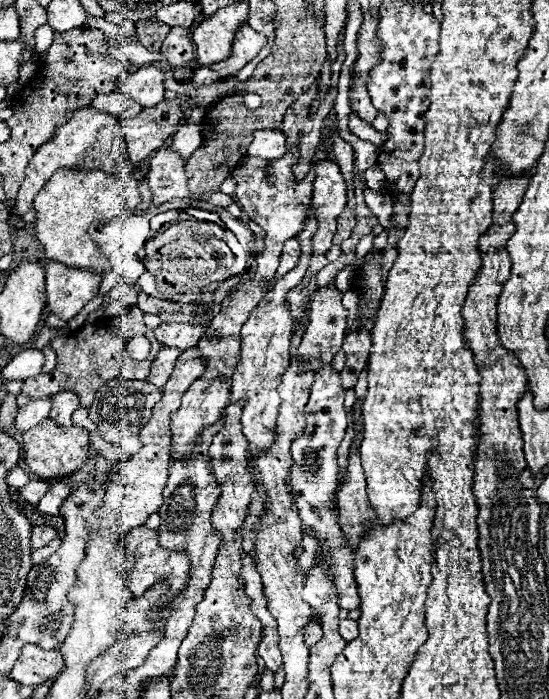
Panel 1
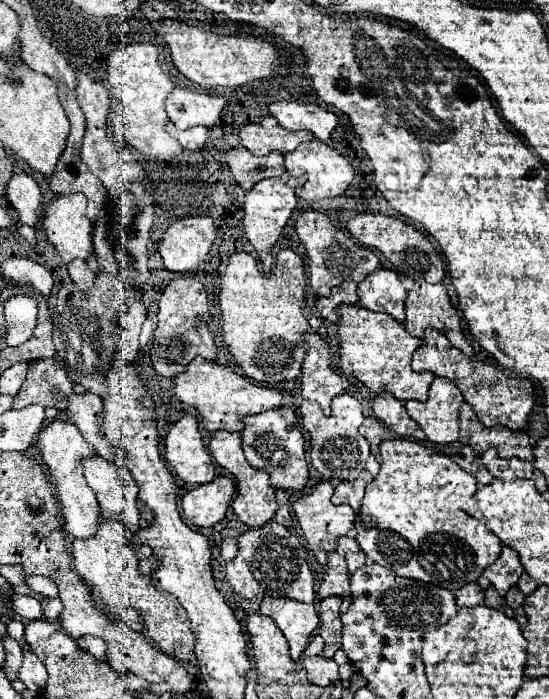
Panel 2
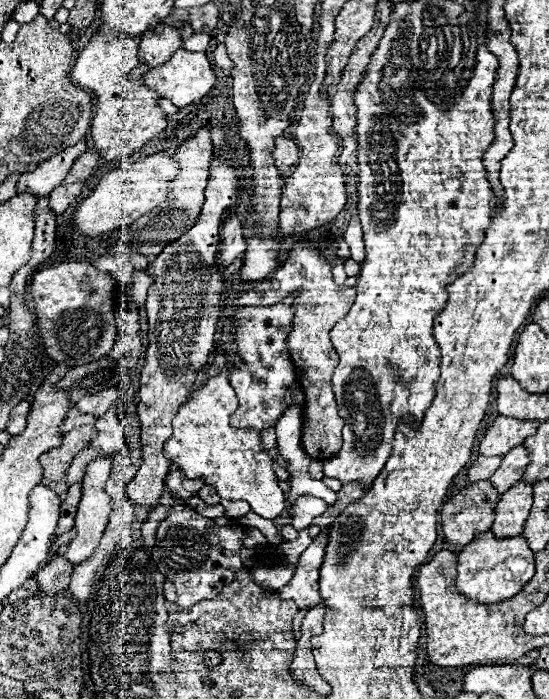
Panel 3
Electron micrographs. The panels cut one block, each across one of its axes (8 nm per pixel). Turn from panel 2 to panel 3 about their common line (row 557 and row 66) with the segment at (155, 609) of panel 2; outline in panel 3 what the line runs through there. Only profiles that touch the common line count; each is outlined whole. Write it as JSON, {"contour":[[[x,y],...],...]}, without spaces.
{"contour":[[[102,32],[94,34],[94,38],[90,40],[90,44],[80,52],[70,76],[72,82],[84,90],[90,90],[94,94],[94,98],[98,100],[94,106],[94,118],[90,124],[90,134],[94,140],[96,150],[100,152],[100,162],[112,162],[112,160],[120,160],[138,152],[148,140],[152,140],[154,136],[158,136],[164,128],[166,128],[166,116],[164,112],[158,108],[156,100],[158,94],[146,86],[140,84],[140,80],[128,80],[132,70],[138,66],[138,36],[120,36],[114,42],[106,42],[106,36]]]}

